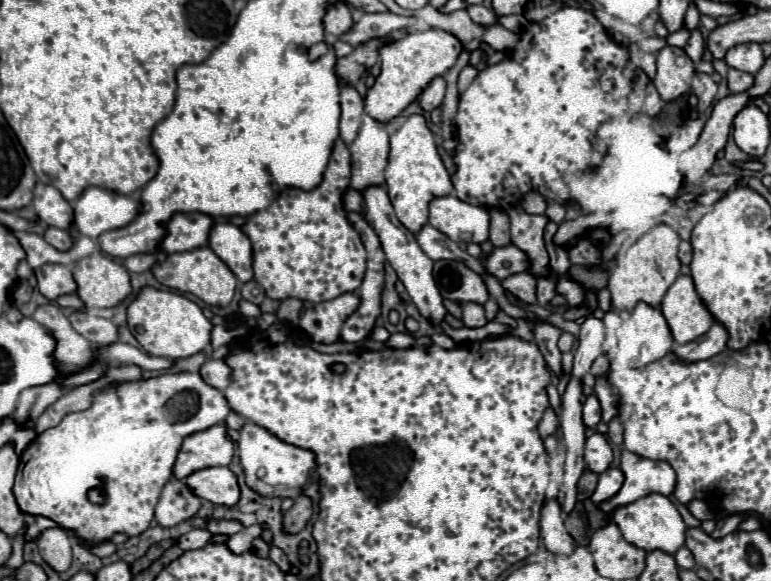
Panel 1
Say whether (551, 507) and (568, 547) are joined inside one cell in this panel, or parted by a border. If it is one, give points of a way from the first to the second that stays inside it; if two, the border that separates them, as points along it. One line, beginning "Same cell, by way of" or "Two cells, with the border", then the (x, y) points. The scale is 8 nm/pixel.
Same cell, by way of (553, 538)

